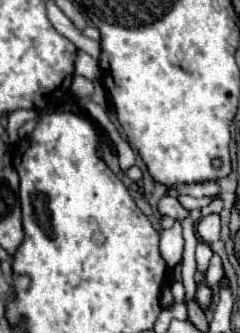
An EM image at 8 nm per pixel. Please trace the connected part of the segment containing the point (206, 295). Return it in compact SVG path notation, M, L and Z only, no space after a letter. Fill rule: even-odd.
M202 286L202 288L198 288L198 292L196 292L196 302L200 304L200 308L208 308L208 306L212 306L212 302L214 302L214 292L210 290L210 288L206 288L206 286Z

